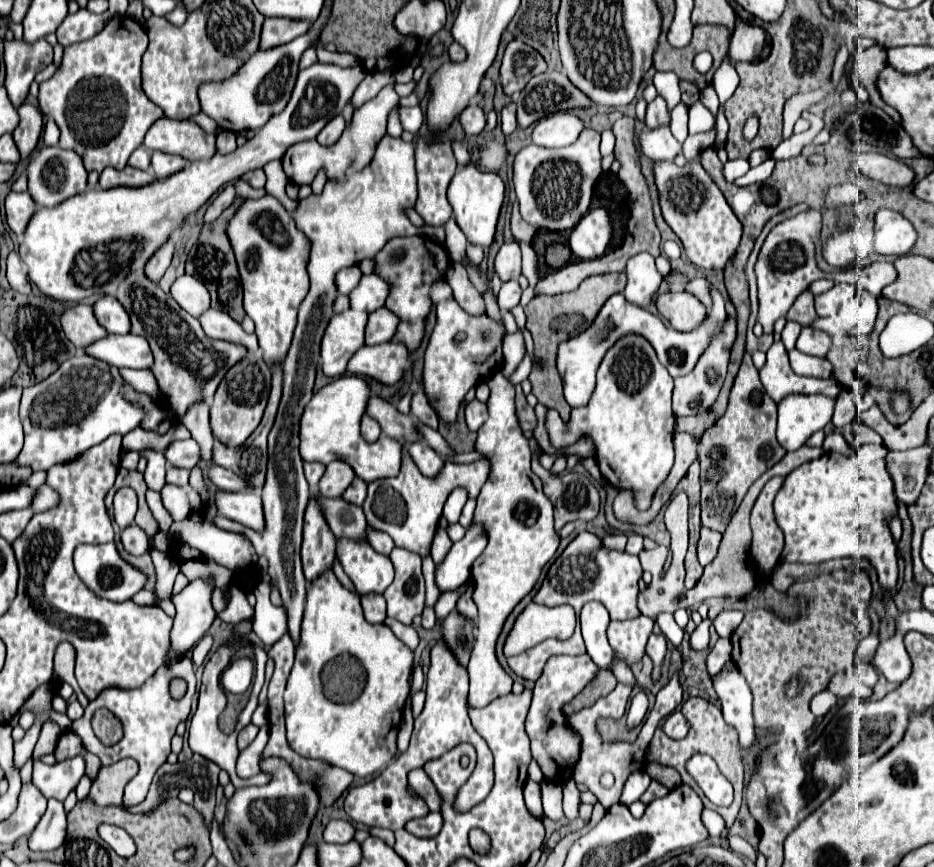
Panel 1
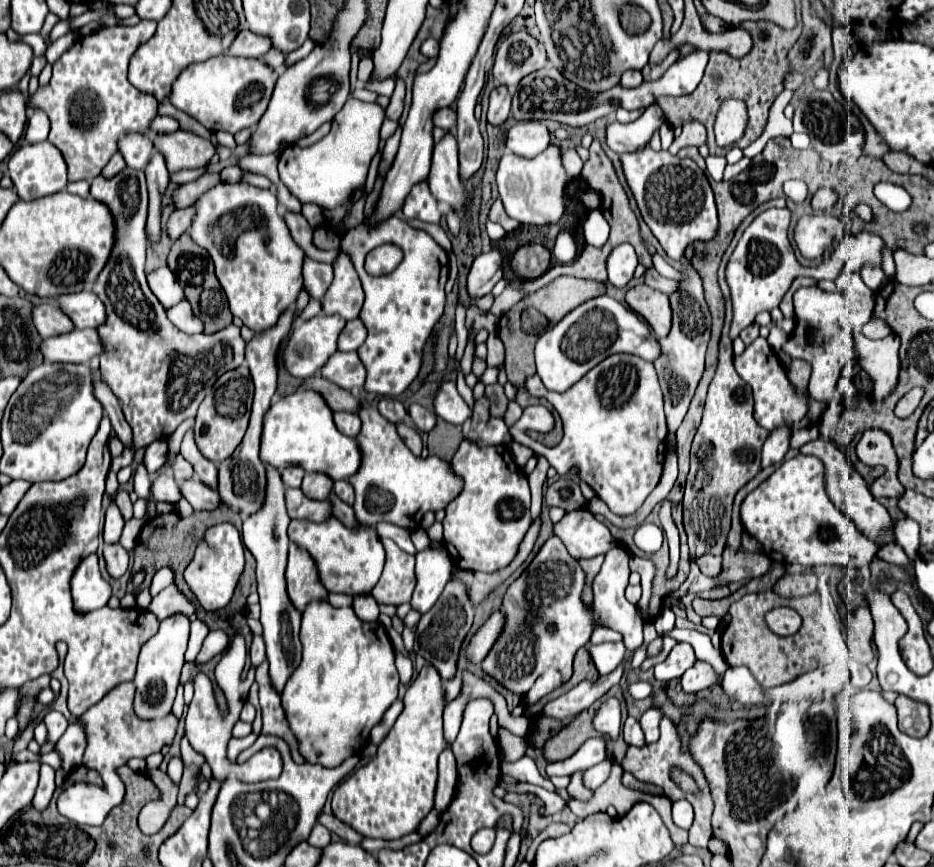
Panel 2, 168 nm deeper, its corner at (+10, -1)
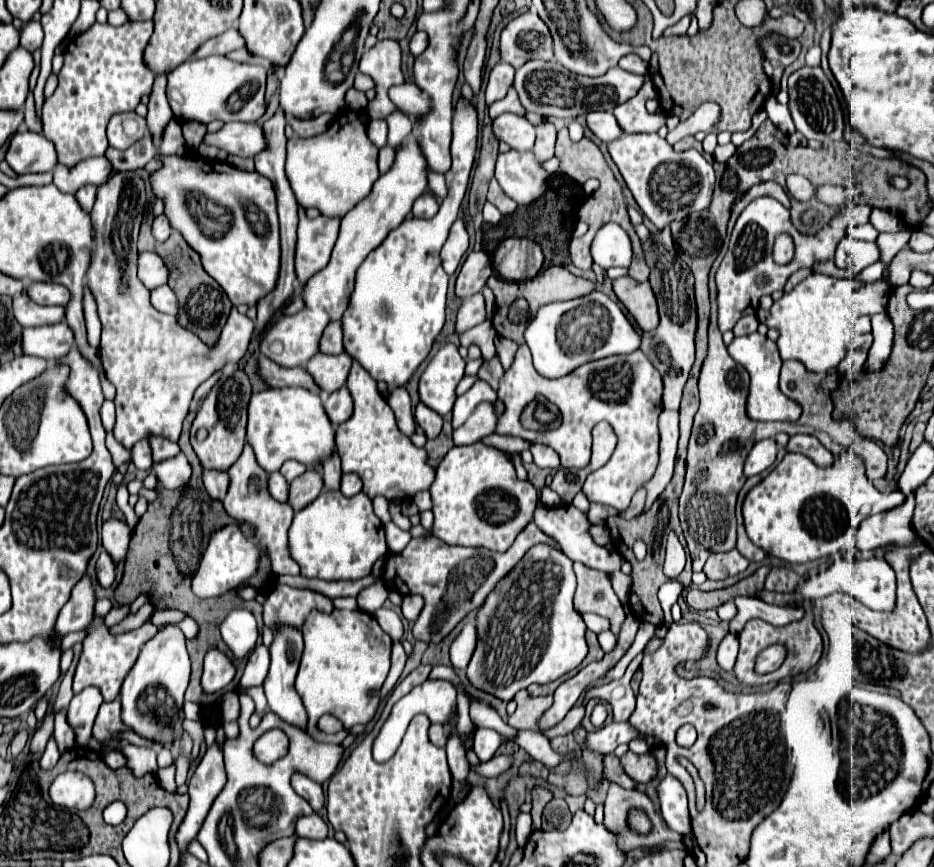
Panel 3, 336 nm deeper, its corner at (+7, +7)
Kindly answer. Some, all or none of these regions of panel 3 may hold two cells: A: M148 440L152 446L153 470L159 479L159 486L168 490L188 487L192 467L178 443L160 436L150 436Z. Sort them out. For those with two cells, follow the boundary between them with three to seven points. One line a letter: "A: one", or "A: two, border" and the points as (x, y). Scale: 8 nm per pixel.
A: two, border (180, 452), (175, 456), (154, 464)

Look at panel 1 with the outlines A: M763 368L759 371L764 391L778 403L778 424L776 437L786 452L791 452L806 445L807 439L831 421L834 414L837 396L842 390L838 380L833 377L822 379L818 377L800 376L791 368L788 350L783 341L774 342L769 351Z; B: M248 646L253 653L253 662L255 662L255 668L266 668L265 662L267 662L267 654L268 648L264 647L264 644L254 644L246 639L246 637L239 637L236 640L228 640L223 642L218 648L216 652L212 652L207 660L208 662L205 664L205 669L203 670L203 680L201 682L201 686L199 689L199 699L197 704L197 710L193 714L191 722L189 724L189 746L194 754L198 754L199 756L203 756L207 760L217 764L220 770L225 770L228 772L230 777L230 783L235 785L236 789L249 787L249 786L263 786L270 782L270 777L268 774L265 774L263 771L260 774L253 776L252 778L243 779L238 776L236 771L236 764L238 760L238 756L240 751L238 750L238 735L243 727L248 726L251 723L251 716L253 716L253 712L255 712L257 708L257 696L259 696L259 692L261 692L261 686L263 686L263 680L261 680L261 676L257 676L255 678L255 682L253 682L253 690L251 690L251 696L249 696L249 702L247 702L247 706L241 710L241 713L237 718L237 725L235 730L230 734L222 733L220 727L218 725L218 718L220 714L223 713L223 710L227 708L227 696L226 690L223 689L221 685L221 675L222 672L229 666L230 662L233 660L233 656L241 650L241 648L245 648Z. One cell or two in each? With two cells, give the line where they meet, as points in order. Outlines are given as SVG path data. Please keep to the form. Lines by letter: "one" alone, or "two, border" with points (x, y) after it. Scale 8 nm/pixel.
A: two, border (836, 397), (824, 394), (794, 392), (784, 395), (777, 402)
B: one

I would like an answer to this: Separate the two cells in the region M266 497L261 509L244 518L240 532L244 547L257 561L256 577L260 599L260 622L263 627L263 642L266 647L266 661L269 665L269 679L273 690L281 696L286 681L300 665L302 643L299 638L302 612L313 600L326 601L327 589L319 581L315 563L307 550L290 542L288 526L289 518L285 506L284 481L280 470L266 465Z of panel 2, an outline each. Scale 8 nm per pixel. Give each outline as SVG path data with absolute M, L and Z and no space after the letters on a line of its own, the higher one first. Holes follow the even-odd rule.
M266 465L266 497L261 509L244 518L243 529L240 532L244 547L247 548L257 561L256 577L260 599L260 622L263 627L263 642L266 647L266 661L269 665L269 679L273 690L281 696L286 681L300 665L302 658L302 643L299 638L302 612L291 604L286 591L285 569L288 560L290 539L288 526L289 518L285 506L284 481L281 480L280 470Z
M290 542L285 569L286 591L291 604L303 612L313 600L326 601L327 589L319 581L315 563L307 550Z

